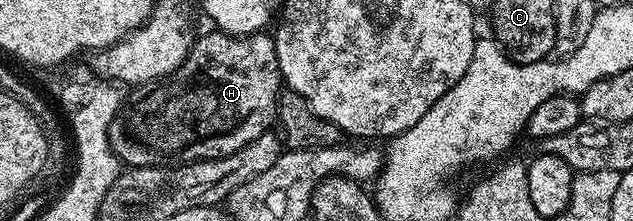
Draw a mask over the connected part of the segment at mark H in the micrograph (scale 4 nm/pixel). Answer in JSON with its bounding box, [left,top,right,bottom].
[109,31,281,166]

